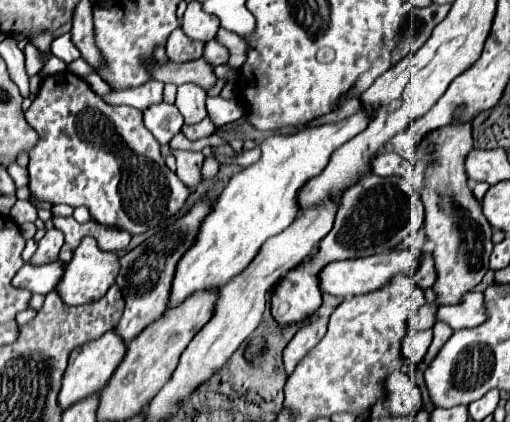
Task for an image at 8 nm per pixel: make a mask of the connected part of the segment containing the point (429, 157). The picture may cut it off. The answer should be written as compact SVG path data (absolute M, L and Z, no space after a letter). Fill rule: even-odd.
M453 119L447 127L427 133L415 147L417 159L425 163L421 201L425 205L425 235L435 243L433 261L437 269L437 281L433 285L437 293L437 303L459 301L467 291L471 291L489 269L489 255L493 251L491 225L481 213L481 203L473 197L463 159L473 149L473 129L471 121Z

